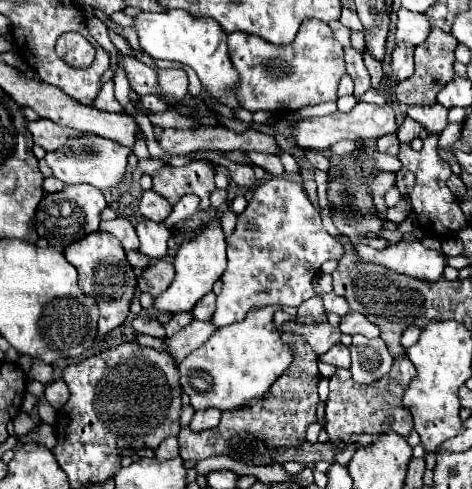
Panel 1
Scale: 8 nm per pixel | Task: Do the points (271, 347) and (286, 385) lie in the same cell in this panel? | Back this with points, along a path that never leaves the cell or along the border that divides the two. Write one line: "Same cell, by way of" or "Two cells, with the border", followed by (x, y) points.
Two cells, with the border (252, 404), (265, 400), (269, 394), (270, 387), (292, 364), (292, 350), (290, 346), (284, 345), (284, 342), (281, 340), (281, 332)

